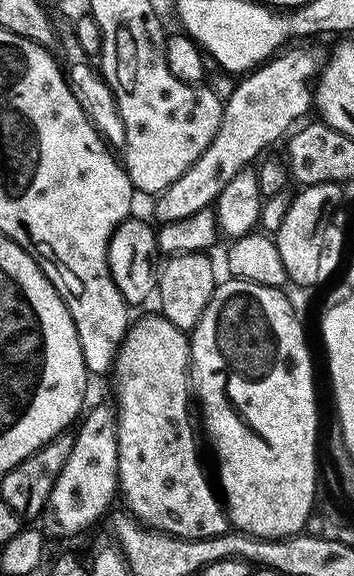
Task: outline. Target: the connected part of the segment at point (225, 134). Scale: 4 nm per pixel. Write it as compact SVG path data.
M316 42L307 44L310 44L307 48L287 49L279 53L241 79L243 81L223 103L222 118L212 145L200 155L194 166L190 166L190 170L186 170L186 174L182 174L182 178L174 178L174 182L155 197L160 224L178 222L178 218L190 218L190 214L198 214L198 210L212 208L223 188L236 174L247 169L252 164L251 160L255 161L261 155L259 152L263 148L270 147L280 135L283 137L298 118L311 111L314 81L323 67L326 50Z

